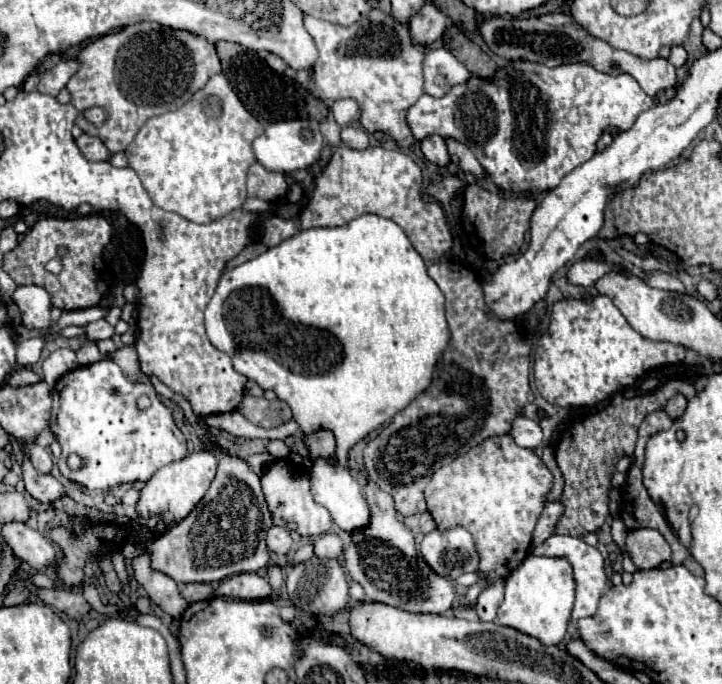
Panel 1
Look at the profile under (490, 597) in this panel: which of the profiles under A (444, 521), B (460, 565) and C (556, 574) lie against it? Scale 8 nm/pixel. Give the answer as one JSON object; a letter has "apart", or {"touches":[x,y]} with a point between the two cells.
{"A":{"touches":[493,584]},"B":"apart","C":{"touches":[501,601]}}

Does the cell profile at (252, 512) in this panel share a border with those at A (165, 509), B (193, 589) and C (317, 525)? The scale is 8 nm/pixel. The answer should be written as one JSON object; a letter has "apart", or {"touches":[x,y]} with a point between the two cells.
{"A":{"touches":[208,487]},"B":{"touches":[196,582]},"C":{"touches":[266,499]}}

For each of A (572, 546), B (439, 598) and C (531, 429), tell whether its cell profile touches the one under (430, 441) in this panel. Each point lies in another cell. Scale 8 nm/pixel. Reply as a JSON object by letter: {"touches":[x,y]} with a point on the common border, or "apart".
{"A":"apart","B":{"touches":[385,492]},"C":{"touches":[514,420]}}

